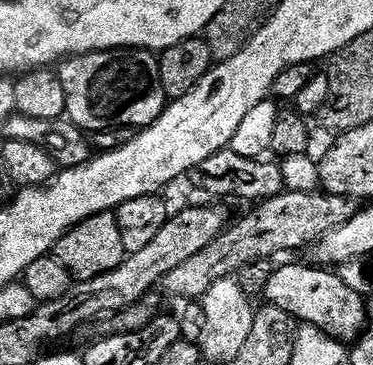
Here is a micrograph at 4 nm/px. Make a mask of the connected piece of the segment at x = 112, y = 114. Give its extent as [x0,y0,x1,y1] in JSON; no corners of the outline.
[59,50,167,132]

